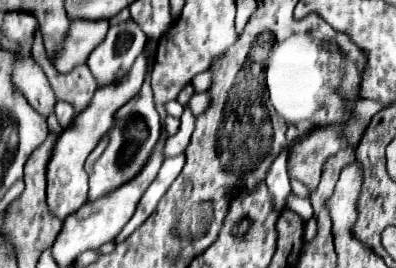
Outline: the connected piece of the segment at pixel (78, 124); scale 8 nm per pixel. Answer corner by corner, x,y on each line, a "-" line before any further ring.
140,54
136,58
136,64
130,68
128,76
124,76
116,84
100,86
96,90
92,102
62,132
62,136
56,142
56,148
52,152
52,158
50,158
50,164
48,164
48,174
46,174
46,180
48,180
48,198
46,198
46,202
48,202
48,210
56,218
64,220
68,214
74,214
86,202
86,196
88,196
88,174
84,172
84,160
94,150
98,140
112,128
114,114
128,100
132,100
132,96
136,96
140,92
144,76
146,76
146,56

